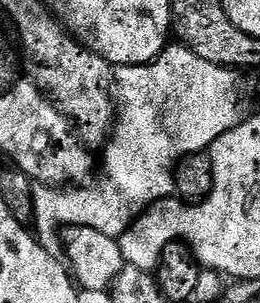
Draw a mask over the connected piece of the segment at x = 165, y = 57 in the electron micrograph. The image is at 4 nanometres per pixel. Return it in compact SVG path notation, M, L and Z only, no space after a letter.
M180 44L166 45L156 60L142 66L116 67L115 125L109 135L109 141L103 147L105 171L102 174L100 171L92 184L70 184L64 188L34 185L35 212L32 225L37 226L35 237L38 244L47 252L51 252L51 256L61 258L61 233L67 226L95 228L95 232L103 232L107 236L120 239L127 227L132 226L144 210L156 202L162 202L164 198L174 197L173 171L176 170L177 163L187 154L208 151L215 139L223 136L223 132L235 128L243 121L237 74L236 69L211 64L211 60L203 60L203 56Z

